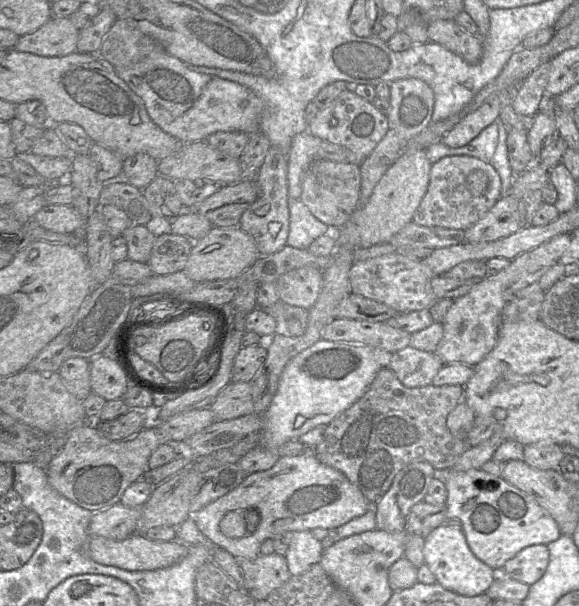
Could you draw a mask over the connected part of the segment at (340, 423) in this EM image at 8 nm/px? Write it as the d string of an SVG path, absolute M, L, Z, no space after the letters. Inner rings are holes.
M381 369L376 375L370 387L354 404L338 414L326 427L320 443L313 449L313 454L323 464L342 472L347 479L355 485L371 505L375 505L389 490L395 476L408 464L416 461L426 461L433 466L435 471L442 471L452 468L460 456L471 448L466 439L457 439L452 436L446 426L448 414L463 400L465 386L445 385L434 386L432 384L422 387L409 388L404 386L392 370Z

